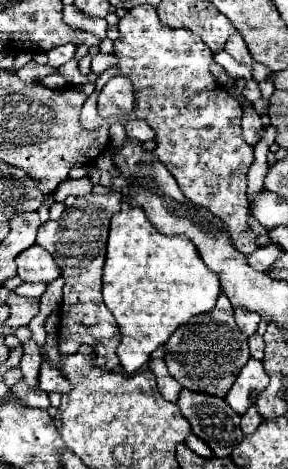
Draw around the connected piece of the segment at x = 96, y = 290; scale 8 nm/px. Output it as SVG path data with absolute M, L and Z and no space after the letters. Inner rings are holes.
M111 192L105 196L87 194L79 196L71 208L65 208L59 220L45 222L37 232L37 244L53 254L55 264L61 268L65 278L63 302L59 312L59 352L61 356L71 356L81 344L91 344L95 348L97 364L103 370L117 370L121 362L117 360L117 344L121 342L121 330L113 320L113 314L103 304L101 278L105 264L105 246L109 234L109 220L119 212L121 194Z

